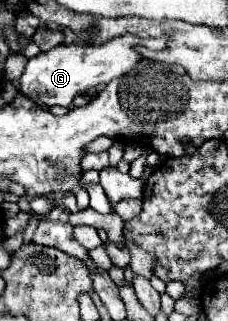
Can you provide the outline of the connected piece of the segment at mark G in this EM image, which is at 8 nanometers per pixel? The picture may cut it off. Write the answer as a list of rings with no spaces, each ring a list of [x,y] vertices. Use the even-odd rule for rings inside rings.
[[[120,35],[104,45],[88,45],[88,43],[72,43],[72,45],[58,45],[46,53],[40,53],[28,59],[26,69],[20,77],[20,93],[34,101],[36,105],[64,105],[68,107],[76,95],[86,93],[92,87],[102,83],[110,83],[112,79],[128,73],[142,57],[134,51],[134,45],[144,45],[148,49],[164,49],[166,37],[158,39],[140,39],[136,35]]]

